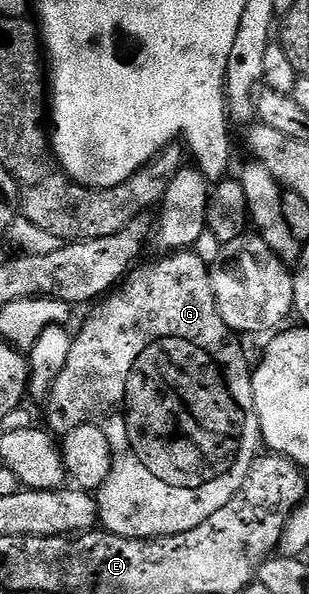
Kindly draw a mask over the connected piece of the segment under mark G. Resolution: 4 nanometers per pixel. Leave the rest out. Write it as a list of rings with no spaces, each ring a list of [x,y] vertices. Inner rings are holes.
[[[179,249],[166,253],[155,263],[146,263],[143,267],[135,266],[93,308],[94,312],[82,323],[82,328],[70,340],[68,359],[50,387],[50,394],[44,400],[46,406],[46,423],[55,436],[61,437],[66,432],[76,429],[82,423],[96,425],[108,437],[108,445],[112,449],[112,469],[104,481],[104,485],[96,492],[98,505],[98,523],[113,535],[129,539],[157,539],[160,535],[175,535],[188,529],[196,529],[200,521],[208,521],[216,509],[224,509],[228,501],[240,489],[254,456],[260,451],[260,432],[258,418],[254,412],[252,397],[252,367],[246,364],[246,355],[237,343],[235,332],[222,320],[218,312],[218,302],[213,295],[210,281],[210,267],[190,249]]]

